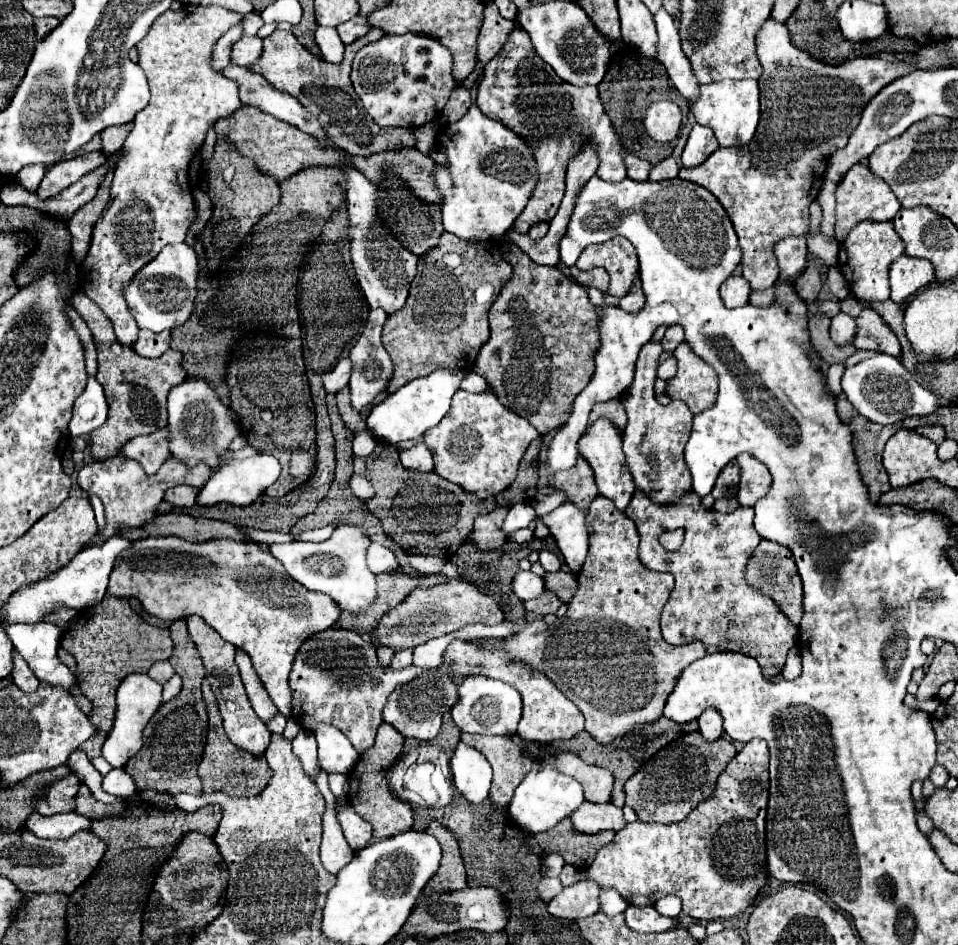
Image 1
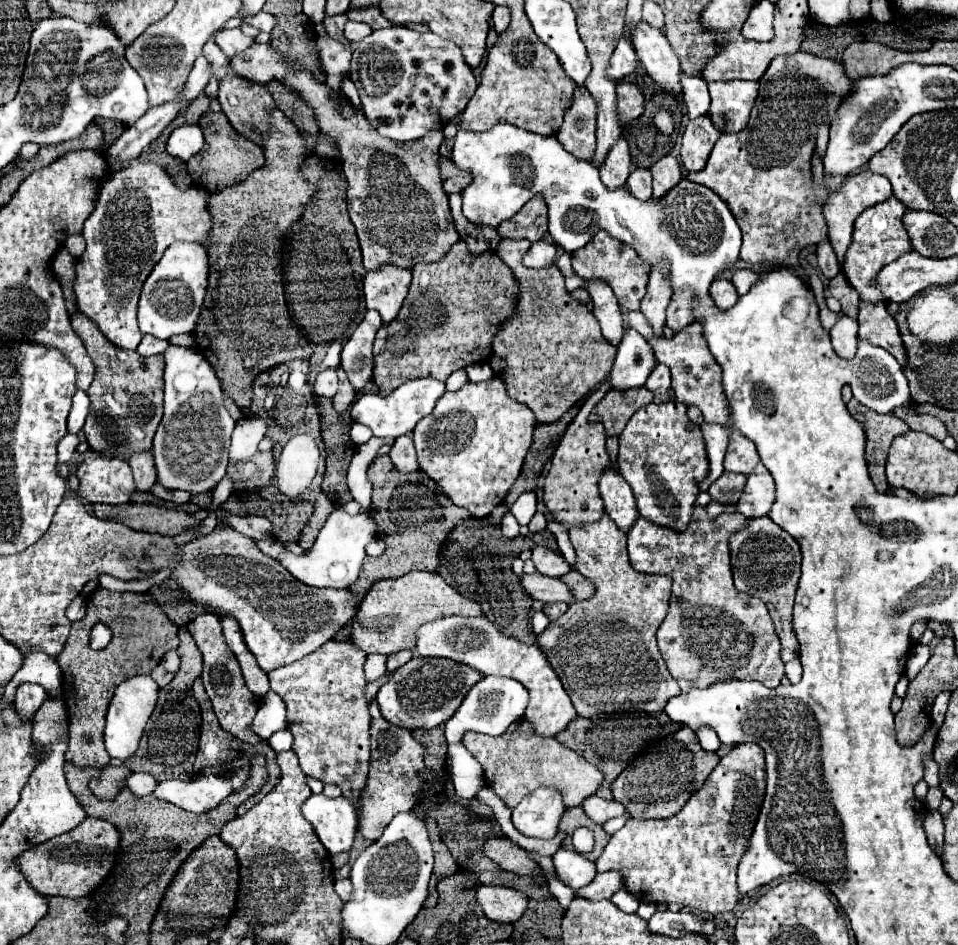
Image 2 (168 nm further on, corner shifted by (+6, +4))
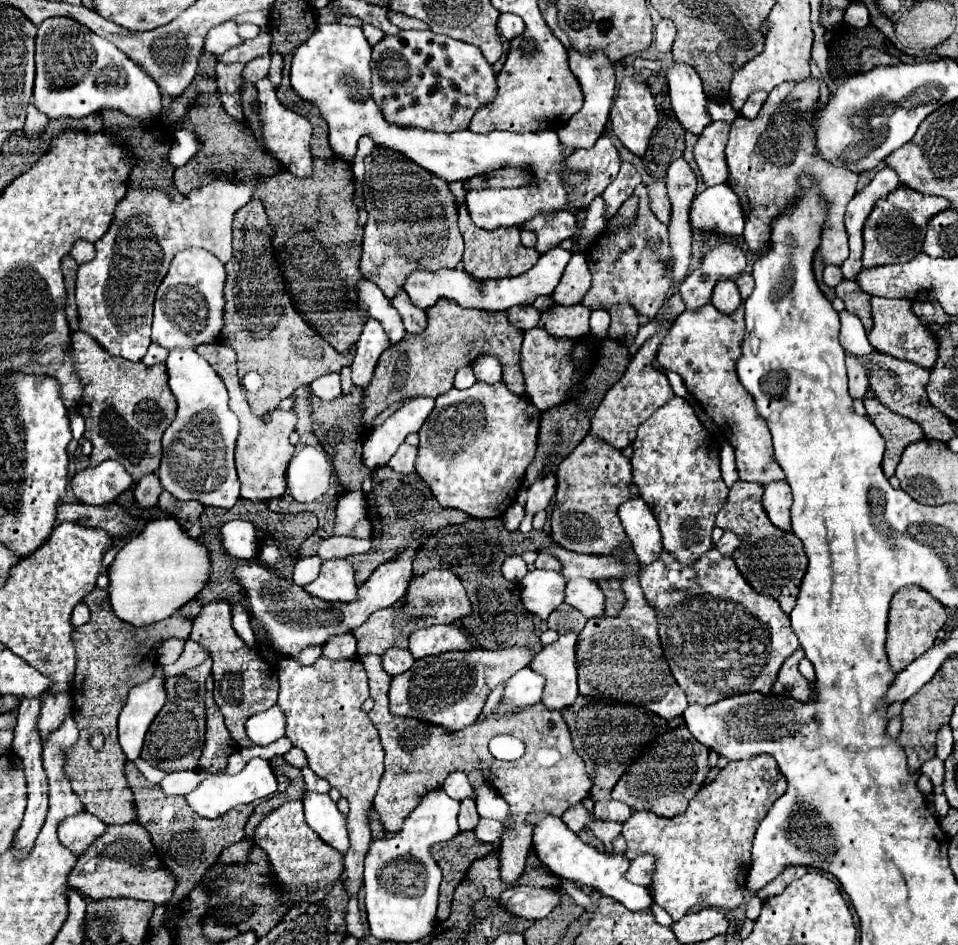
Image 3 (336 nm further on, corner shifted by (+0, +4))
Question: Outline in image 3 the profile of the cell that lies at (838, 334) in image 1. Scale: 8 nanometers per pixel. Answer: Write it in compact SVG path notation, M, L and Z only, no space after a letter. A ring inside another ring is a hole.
M846 355L846 367L848 367L848 385L850 385L850 397L852 399L864 399L868 391L868 377L864 367L856 361L854 355Z

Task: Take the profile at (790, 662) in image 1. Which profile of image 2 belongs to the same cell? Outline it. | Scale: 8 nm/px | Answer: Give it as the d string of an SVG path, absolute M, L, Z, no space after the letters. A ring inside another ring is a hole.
M792 659L790 663L786 663L786 677L790 683L798 683L802 677L802 667L800 667L800 659Z

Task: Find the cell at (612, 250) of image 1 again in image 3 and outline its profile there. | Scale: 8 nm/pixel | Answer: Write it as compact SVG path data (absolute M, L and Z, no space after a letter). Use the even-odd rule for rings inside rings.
M640 183L634 193L640 197L640 215L636 225L628 231L606 235L600 243L586 251L586 261L592 273L592 289L586 293L582 303L592 309L608 309L616 303L628 303L640 315L654 319L666 301L668 289L672 287L672 279L668 279L668 227L652 213L646 185Z

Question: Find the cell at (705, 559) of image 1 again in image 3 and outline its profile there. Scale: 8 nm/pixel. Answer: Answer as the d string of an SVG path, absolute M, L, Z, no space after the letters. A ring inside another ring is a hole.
M710 549L688 567L682 567L668 551L664 551L656 563L644 567L640 573L640 585L646 601L656 607L658 635L664 657L674 679L688 695L688 703L706 707L736 693L758 691L768 695L782 663L800 647L790 627L790 617L780 609L776 599L756 593L740 575L734 559L718 553L716 549Z

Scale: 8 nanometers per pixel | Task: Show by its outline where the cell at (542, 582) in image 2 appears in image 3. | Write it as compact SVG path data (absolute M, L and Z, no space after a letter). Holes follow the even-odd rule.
M570 579L566 585L566 603L578 609L584 617L604 617L604 593L598 587L598 581L592 579Z

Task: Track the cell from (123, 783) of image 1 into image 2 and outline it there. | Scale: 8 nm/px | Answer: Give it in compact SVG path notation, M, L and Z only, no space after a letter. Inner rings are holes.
M130 773L126 779L124 779L124 785L134 791L134 795L150 795L156 787L156 779L148 773Z

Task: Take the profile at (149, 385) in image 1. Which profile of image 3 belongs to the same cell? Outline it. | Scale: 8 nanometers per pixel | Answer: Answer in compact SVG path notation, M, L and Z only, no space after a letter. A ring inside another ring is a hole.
M82 331L72 333L70 339L72 339L74 359L76 359L76 373L84 383L84 395L78 405L78 413L86 421L84 437L94 445L90 453L90 465L98 465L102 461L114 459L122 463L124 469L138 483L144 475L156 473L162 457L162 435L176 417L176 397L168 387L166 365L160 363L154 367L146 367L144 363L132 363L122 357L114 357L108 351L104 351L104 347L96 343L96 339L92 339L88 333L82 333Z

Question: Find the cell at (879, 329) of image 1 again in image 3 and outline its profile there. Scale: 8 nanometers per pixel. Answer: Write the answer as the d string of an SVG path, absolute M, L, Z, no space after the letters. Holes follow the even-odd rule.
M872 297L872 319L874 319L874 329L868 333L868 339L876 351L892 355L896 359L912 361L922 367L932 367L936 363L940 341L928 329L928 325L924 325L912 311L912 301Z

